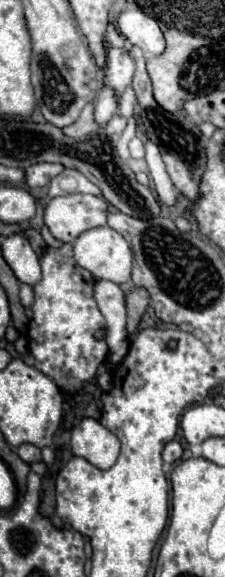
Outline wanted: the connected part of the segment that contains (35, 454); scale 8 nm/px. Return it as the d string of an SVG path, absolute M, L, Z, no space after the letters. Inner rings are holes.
M24 444L18 448L18 456L26 462L26 464L32 464L32 462L40 462L42 456L40 456L40 448L38 446L32 446L32 444Z

